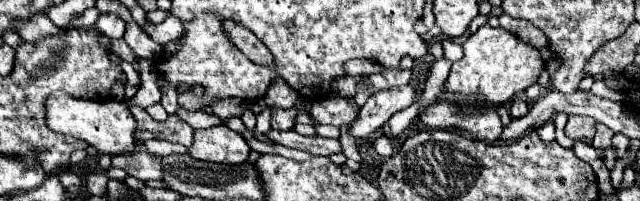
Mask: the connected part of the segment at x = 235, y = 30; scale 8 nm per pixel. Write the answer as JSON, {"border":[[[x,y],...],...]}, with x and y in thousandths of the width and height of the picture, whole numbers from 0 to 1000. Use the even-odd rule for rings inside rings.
{"border":[[[363,100],[350,109],[350,149],[359,179],[359,199],[369,219],[369,239],[378,249],[378,264],[392,303],[420,338],[428,333],[428,294],[422,269],[422,249],[391,149],[384,149],[381,129],[375,129],[375,119],[363,109]]]}

